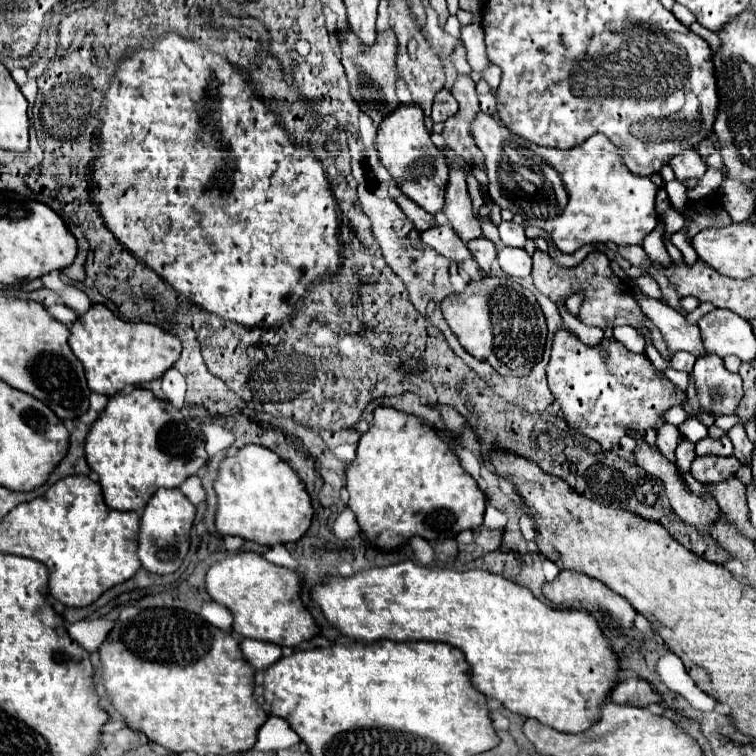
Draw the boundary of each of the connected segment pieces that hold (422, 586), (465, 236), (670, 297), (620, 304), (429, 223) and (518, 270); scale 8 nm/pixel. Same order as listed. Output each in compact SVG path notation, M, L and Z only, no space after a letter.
M401 561L401 563L389 565L389 567L377 567L377 569L361 571L361 573L355 573L351 577L329 579L325 585L319 585L319 587L313 589L313 599L321 605L321 611L325 613L325 617L333 625L337 625L345 635L357 639L359 643L373 643L373 641L379 641L379 639L391 639L391 641L443 641L443 643L449 643L449 645L461 649L465 653L471 669L473 669L473 685L483 695L487 695L489 699L501 701L513 713L537 719L539 723L549 725L549 727L553 727L561 733L581 733L581 731L587 731L591 725L595 725L599 721L603 703L607 701L611 689L619 681L619 677L617 677L619 657L613 653L611 643L603 635L603 631L599 629L597 621L585 609L553 609L553 607L547 607L537 597L533 597L533 593L527 587L521 587L521 585L517 585L517 583L513 583L513 581L501 577L501 575L493 575L489 571L481 571L481 569L453 571L453 569L439 569L439 567L423 567L423 565L417 565L413 561Z
M447 159L447 163L449 163L449 183L445 189L443 213L449 219L451 227L459 233L459 237L465 243L469 243L471 239L481 237L481 225L473 215L473 205L471 205L463 171L459 171L451 163L451 159Z
M649 267L649 269L645 269L645 271L647 271L647 273L651 273L651 275L657 279L657 283L659 283L662 293L662 298L666 300L666 303L675 309L681 307L681 303L679 303L679 295L675 288L667 283L667 279L665 279L663 275L659 275L659 271L657 271L655 267Z
M535 251L533 255L533 285L545 295L549 297L553 303L559 303L567 297L571 297L573 293L585 293L583 297L583 303L581 303L581 309L579 309L579 321L583 321L585 325L593 325L593 327L599 327L603 329L603 319L607 323L609 329L617 327L617 325L629 325L629 327L645 327L649 333L651 333L651 343L655 345L655 349L665 357L669 359L669 353L667 353L667 345L663 343L663 337L659 335L659 331L655 331L655 327L651 327L651 321L639 311L639 305L637 301L633 299L631 291L627 291L625 287L629 287L625 281L621 281L609 267L609 259L605 253L599 253L599 251L593 251L585 257L585 261L581 263L581 267L573 267L573 269L561 269L553 263L553 259L543 253L543 251Z
M403 195L403 197L397 197L395 201L397 201L399 207L405 211L407 219L411 219L411 221L415 223L415 227L417 227L419 231L427 231L427 229L433 229L435 225L439 225L437 219L435 219L435 215L423 211L417 203L413 203L411 199L407 199L405 195Z
M501 247L499 249L499 265L511 277L527 277L531 275L531 257L525 249L517 247Z

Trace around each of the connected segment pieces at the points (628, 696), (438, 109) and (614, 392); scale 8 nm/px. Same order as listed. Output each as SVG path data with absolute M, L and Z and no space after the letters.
M627 677L617 683L617 687L611 693L611 701L621 705L633 705L633 707L647 707L651 703L661 703L661 695L653 691L653 687L641 679L641 677Z
M441 89L435 97L435 103L433 103L433 121L435 123L445 123L445 119L453 117L455 113L457 113L455 97L451 95L451 91Z
M569 331L555 333L547 379L549 389L565 413L567 425L601 443L605 451L617 447L619 439L627 435L627 429L639 433L657 429L665 423L663 413L673 405L681 405L685 399L685 393L665 379L647 355L631 353L621 343L607 339L599 347L587 347Z

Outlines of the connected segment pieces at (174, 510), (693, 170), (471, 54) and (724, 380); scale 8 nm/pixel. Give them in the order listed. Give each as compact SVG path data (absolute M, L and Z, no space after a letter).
M159 489L147 503L141 515L139 559L143 569L155 575L175 573L189 551L189 535L195 519L195 505L179 489Z
M691 149L691 151L683 151L681 155L677 155L675 159L671 159L669 163L675 171L675 177L679 181L687 181L687 179L701 179L703 173L707 171L705 161L701 159L701 155Z
M471 24L461 28L461 39L466 49L466 59L472 70L482 73L490 61L486 53L484 31L481 25Z
M711 353L697 357L697 363L693 367L693 381L699 403L705 411L713 411L719 415L735 413L743 397L743 383L737 373L725 369L719 355Z

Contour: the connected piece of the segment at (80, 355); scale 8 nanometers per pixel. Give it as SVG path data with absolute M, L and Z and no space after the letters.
M93 305L71 325L69 345L77 359L83 363L87 383L93 393L113 397L125 385L141 385L159 379L181 355L181 341L153 323L131 323L117 317L105 305Z

